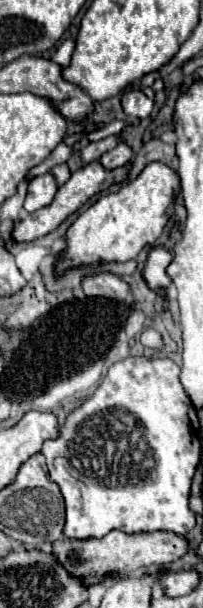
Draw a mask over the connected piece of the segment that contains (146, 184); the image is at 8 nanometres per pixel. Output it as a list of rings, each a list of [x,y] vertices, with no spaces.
[[[164,162],[148,164],[136,180],[124,184],[114,194],[102,196],[96,204],[92,204],[78,216],[78,220],[68,228],[66,258],[58,264],[58,268],[62,270],[70,266],[94,266],[102,260],[126,262],[136,258],[144,246],[154,246],[154,242],[160,238],[166,222],[174,214],[178,194],[178,172]]]

